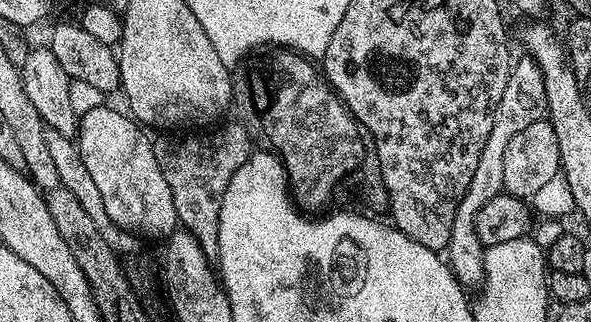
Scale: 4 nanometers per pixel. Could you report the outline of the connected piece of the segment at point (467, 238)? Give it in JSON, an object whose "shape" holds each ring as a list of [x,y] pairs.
{"shape":[[[531,57],[513,61],[512,70],[508,73],[506,89],[502,92],[502,100],[498,100],[498,108],[494,112],[494,128],[490,128],[490,136],[486,136],[486,144],[482,148],[482,156],[478,156],[478,164],[474,168],[474,176],[470,176],[470,184],[454,212],[454,228],[450,228],[450,240],[446,251],[446,261],[452,268],[461,286],[479,287],[484,281],[484,252],[486,247],[478,240],[476,217],[486,200],[494,200],[504,188],[502,171],[506,160],[506,144],[527,128],[529,124],[541,121],[545,117],[546,84],[542,80],[542,72]]]}

